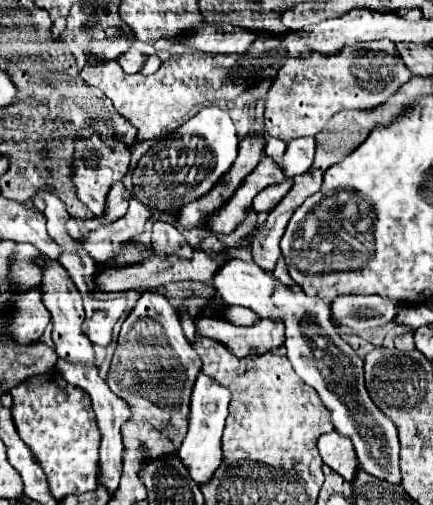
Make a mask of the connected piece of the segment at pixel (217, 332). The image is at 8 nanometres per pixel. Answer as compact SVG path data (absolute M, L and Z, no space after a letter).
M215 317L195 319L195 327L205 337L221 341L235 357L265 355L285 343L285 327L279 319L261 319L253 327L227 325Z

